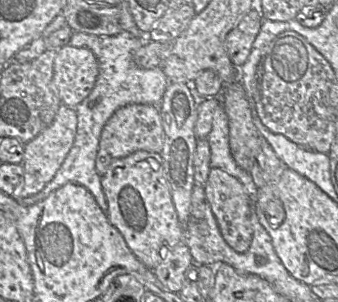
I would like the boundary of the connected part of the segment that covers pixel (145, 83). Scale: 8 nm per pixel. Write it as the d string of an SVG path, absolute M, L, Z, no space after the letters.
M122 31L114 36L98 36L74 32L70 46L90 49L98 60L98 77L92 92L75 107L78 125L74 144L55 174L54 178L39 193L26 198L18 198L22 206L30 206L46 199L53 191L68 183L79 184L87 188L101 209L108 215L108 202L102 188L101 176L96 169L96 158L102 130L111 116L121 107L129 104L161 103L169 80L161 67L142 69L134 62L134 54L148 40L147 36L137 37Z

